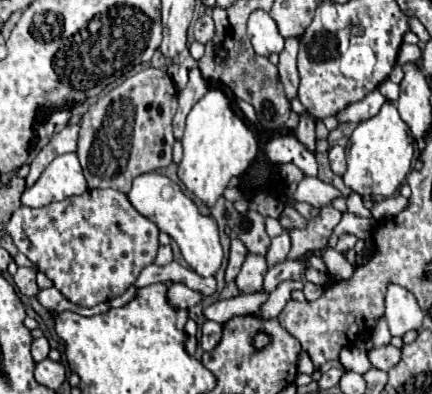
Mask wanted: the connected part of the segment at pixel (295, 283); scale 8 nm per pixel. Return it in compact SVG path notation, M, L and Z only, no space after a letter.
M284 280L274 292L270 292L268 300L260 306L258 316L266 316L266 320L276 318L282 312L284 304L290 300L290 292L292 290L302 290L302 288L304 288L302 280Z

